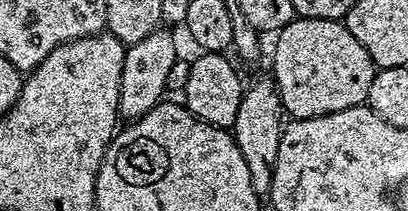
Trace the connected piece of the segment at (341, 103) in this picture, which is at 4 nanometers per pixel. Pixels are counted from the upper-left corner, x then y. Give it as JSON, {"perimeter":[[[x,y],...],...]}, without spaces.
{"perimeter":[[[293,18],[275,33],[274,40],[276,49],[272,52],[270,75],[280,92],[281,109],[287,115],[289,112],[292,120],[334,114],[367,101],[370,82],[374,82],[378,69],[366,46],[350,34],[343,22]]]}

